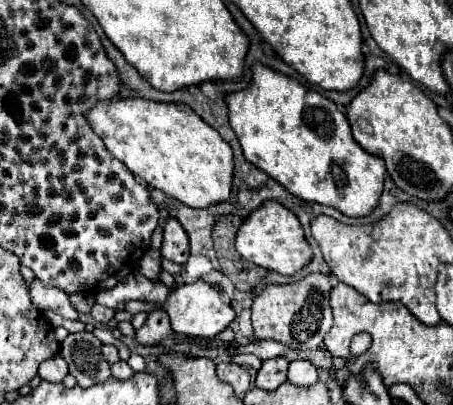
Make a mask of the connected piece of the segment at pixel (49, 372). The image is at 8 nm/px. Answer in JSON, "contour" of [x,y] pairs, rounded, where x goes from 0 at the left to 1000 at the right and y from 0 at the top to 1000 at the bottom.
{"contour":[[[121,877],[117,886],[99,891],[99,896],[86,906],[86,926],[91,926],[91,936],[113,941],[113,946],[139,941],[148,921],[152,921],[152,906],[148,906],[148,896],[139,891],[135,877]]]}

